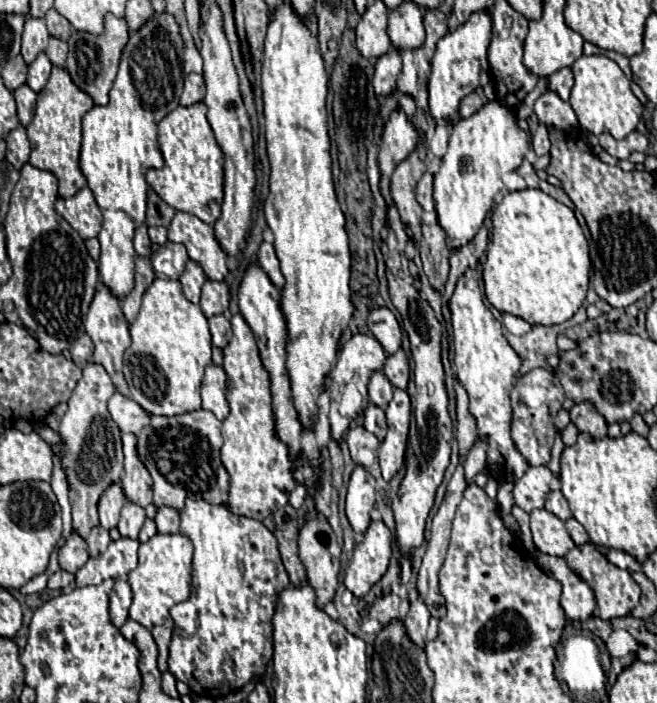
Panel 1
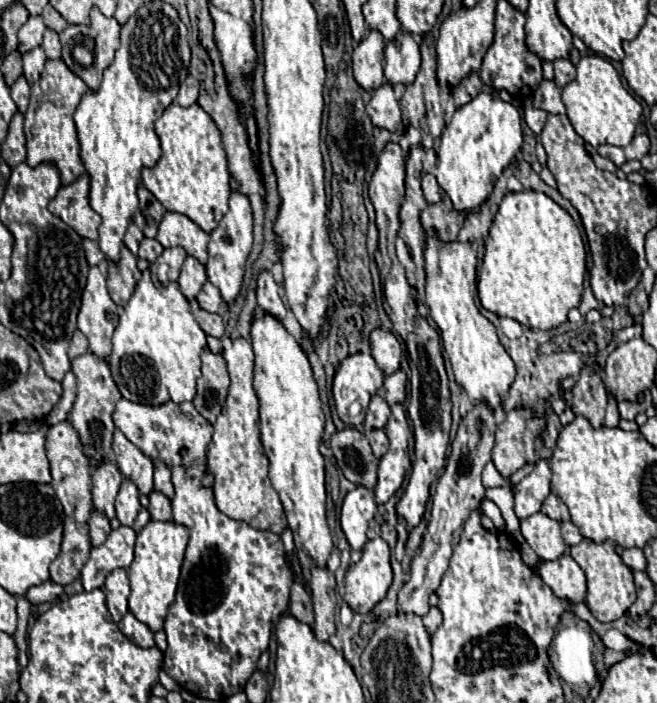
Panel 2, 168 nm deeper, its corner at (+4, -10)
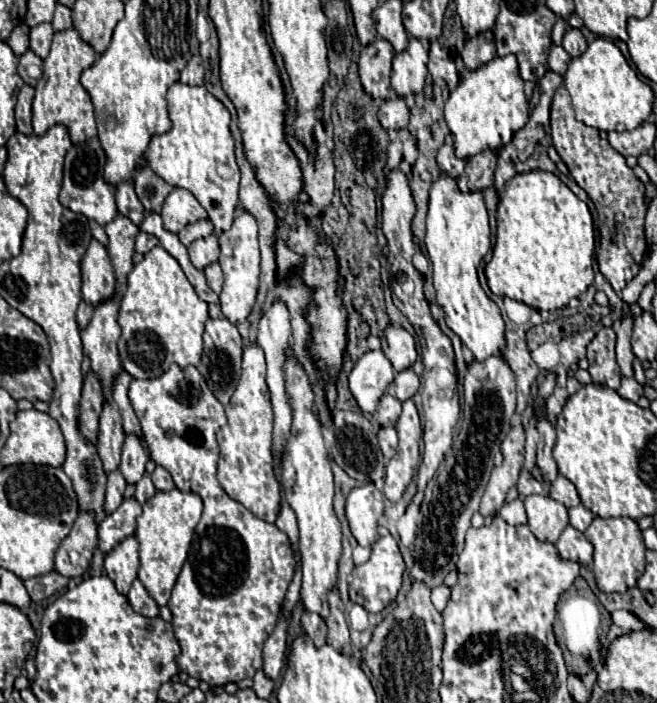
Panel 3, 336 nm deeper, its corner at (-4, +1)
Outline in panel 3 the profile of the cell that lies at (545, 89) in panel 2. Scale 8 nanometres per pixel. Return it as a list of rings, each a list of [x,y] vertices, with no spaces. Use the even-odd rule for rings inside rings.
[[[551,47],[551,53],[549,53],[549,69],[553,71],[553,73],[557,73],[557,75],[565,75],[565,71],[567,71],[567,67],[569,67],[569,61],[571,61],[571,57],[567,55],[567,51],[563,49],[563,47]]]

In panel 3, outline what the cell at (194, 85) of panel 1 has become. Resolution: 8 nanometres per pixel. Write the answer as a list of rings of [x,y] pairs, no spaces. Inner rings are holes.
[[[193,55],[193,59],[181,71],[181,83],[185,83],[185,85],[203,85],[203,63],[201,63],[199,55]]]

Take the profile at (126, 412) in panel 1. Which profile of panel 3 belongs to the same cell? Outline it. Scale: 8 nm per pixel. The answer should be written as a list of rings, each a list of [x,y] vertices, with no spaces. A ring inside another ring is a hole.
[[[173,365],[167,373],[157,379],[135,379],[129,385],[129,401],[141,423],[145,443],[149,447],[151,459],[165,467],[177,489],[193,491],[203,499],[203,515],[195,527],[189,557],[181,569],[181,575],[173,587],[169,609],[173,613],[173,631],[179,641],[181,653],[177,665],[189,677],[209,683],[211,687],[223,687],[227,683],[237,683],[241,679],[253,679],[261,669],[261,649],[267,637],[273,633],[279,617],[283,597],[291,585],[295,559],[289,537],[275,525],[255,517],[235,499],[231,499],[217,481],[219,447],[215,433],[227,423],[223,405],[215,399],[201,373],[195,367],[181,369]]]

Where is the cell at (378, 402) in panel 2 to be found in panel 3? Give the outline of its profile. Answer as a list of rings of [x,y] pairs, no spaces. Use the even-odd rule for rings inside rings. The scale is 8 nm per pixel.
[[[385,393],[385,395],[381,397],[379,407],[377,407],[377,413],[375,413],[377,423],[379,423],[379,425],[389,425],[389,427],[393,427],[393,425],[397,423],[399,415],[401,415],[401,401],[399,401],[397,397],[393,397],[391,393]]]

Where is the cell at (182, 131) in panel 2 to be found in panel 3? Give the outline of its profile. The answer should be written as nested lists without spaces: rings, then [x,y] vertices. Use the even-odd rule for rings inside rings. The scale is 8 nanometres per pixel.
[[[179,81],[169,87],[167,103],[173,127],[169,133],[151,139],[145,151],[147,165],[169,185],[191,191],[207,211],[219,235],[231,227],[239,201],[239,167],[235,161],[235,139],[229,131],[231,117],[225,105],[215,101],[205,87],[191,87]]]

